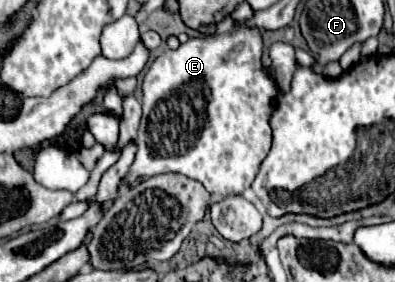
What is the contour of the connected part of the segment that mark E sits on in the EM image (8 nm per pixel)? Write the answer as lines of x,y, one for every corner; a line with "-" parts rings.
227,16
225,20
221,20
215,26
213,34
189,38
187,42
179,44
177,50
165,50
159,58
155,58
151,68
145,74
145,80
143,80
143,118
141,118
141,128
139,128
139,138
137,138
137,156
135,156
135,162
131,164
129,174
125,176
125,184
133,182
135,178
141,178
141,176
149,178
149,176
165,174
165,172
175,172
175,174
183,174
187,178
201,182
215,198
223,198
223,196
231,196
231,194
243,194
243,190
253,184
255,174
257,174
263,158
271,150
273,134
271,134
269,120
271,120
271,114
275,110
275,102
279,96
279,88
277,88
275,80
269,76
269,72
261,64
261,54
263,54
263,30
257,26
239,24
231,16

